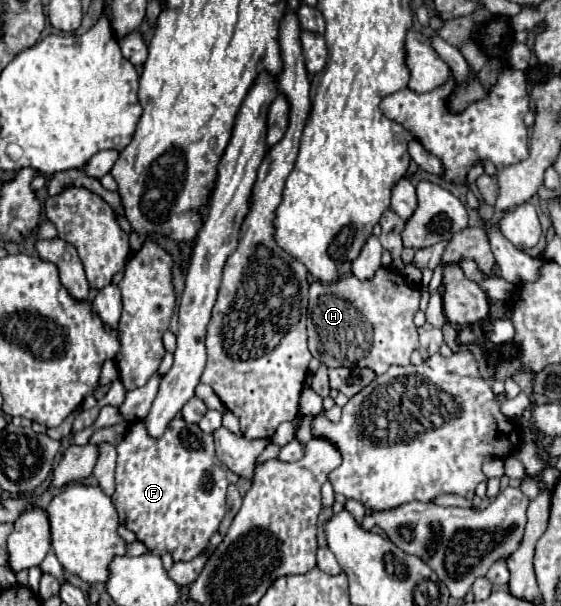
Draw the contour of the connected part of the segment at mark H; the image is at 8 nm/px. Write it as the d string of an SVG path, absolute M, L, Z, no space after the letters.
M377 269L375 277L367 281L359 281L355 275L333 283L313 281L307 307L309 351L327 367L367 367L377 375L391 365L409 365L411 353L419 347L413 325L419 299L421 291L391 269Z

